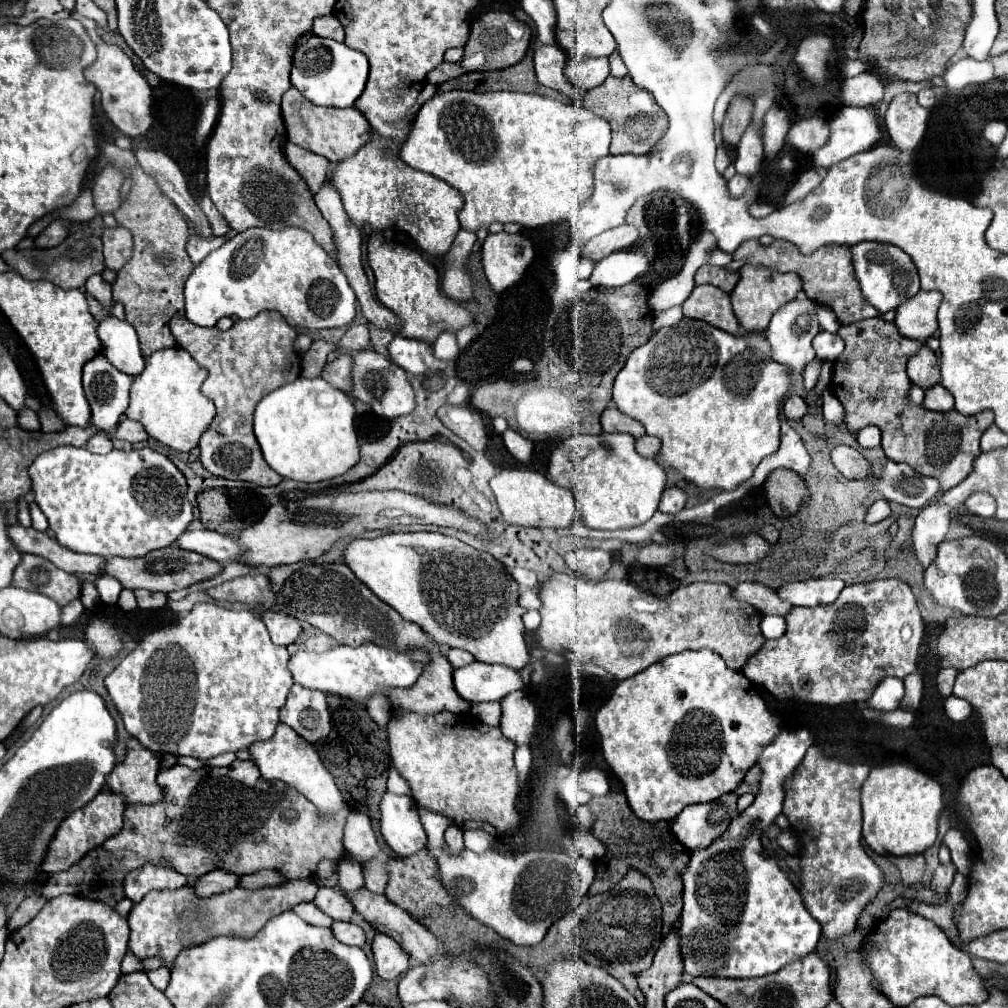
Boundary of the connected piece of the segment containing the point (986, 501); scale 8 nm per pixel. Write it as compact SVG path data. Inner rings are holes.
M986 492L972 494L964 504L966 504L966 508L972 514L982 516L982 518L992 518L994 512L996 512L996 500L990 494L986 494Z

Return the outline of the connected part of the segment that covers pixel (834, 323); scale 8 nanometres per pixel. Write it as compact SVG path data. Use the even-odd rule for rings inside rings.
M816 306L818 308L818 322L820 322L820 328L822 330L830 330L830 332L836 332L840 328L840 322L838 318L834 318L834 312L824 308L824 306Z

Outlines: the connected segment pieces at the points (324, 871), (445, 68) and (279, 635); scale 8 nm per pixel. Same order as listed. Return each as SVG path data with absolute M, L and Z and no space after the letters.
M322 860L316 868L314 882L318 886L338 886L338 866L332 860Z
M486 12L482 14L480 18L476 18L472 24L470 24L470 38L464 46L464 56L460 62L442 62L438 64L432 72L428 72L426 76L426 82L438 86L446 80L454 80L466 72L476 72L476 70L500 70L500 68L508 68L508 66L514 66L518 64L524 56L526 56L526 50L528 50L528 44L530 44L530 28L524 26L524 34L516 40L510 32L508 32L508 26L510 24L518 24L508 12Z
M264 612L262 620L274 644L282 644L282 646L294 644L296 638L302 634L302 624L282 612Z

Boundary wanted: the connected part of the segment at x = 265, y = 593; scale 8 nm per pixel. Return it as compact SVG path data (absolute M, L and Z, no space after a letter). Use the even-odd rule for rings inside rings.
M254 572L254 574L244 574L234 580L228 580L216 588L206 590L214 600L226 600L226 602L244 602L250 604L258 616L264 610L276 608L276 596L270 590L270 582L266 574ZM262 604L262 606L256 606Z

